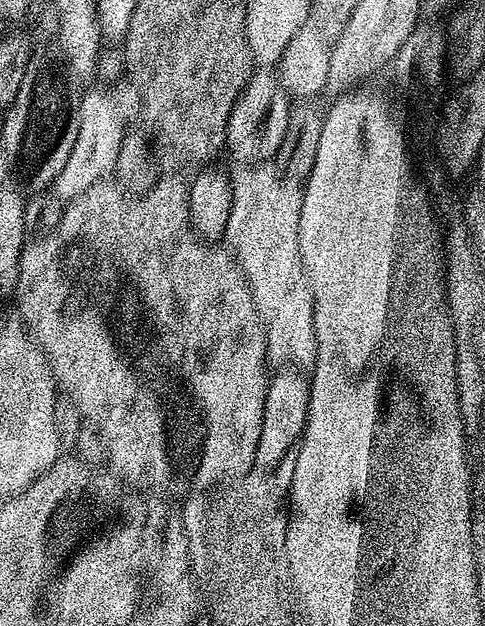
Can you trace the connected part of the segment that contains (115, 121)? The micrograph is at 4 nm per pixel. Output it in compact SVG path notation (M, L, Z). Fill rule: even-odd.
M106 92L81 93L78 101L78 129L76 142L72 146L72 154L68 154L68 162L64 162L64 170L56 174L52 191L62 201L76 199L88 186L103 183L113 173L117 154L124 135L122 128L122 112L117 99Z

